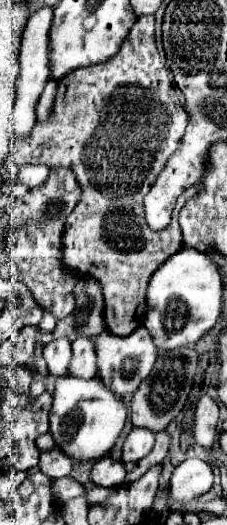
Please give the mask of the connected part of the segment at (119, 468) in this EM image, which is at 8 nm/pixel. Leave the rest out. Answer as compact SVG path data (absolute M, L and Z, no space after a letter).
M110 454L100 458L92 472L90 472L90 478L98 484L98 486L104 486L104 488L112 488L112 486L118 486L124 482L128 470L124 466L122 460L114 460Z

